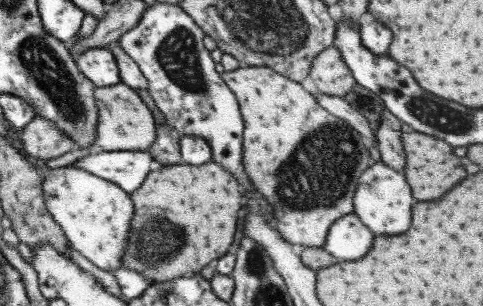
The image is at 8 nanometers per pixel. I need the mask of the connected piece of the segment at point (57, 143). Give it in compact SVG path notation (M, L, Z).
M37 114L20 130L19 138L21 147L29 156L44 161L61 158L66 152L80 148L79 144L58 129L54 122Z

